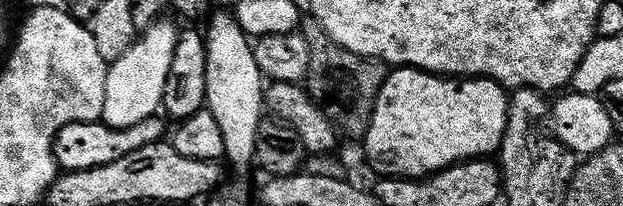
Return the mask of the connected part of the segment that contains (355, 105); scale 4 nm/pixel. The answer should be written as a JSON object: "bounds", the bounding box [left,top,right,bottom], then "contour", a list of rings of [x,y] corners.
{"bounds":[299,17,386,139],"contour":[[[302,17],[299,33],[307,40],[309,59],[303,79],[309,99],[333,121],[334,128],[349,138],[364,139],[369,121],[379,96],[379,88],[385,82],[386,63],[372,58],[364,58],[331,40],[316,20]]]}

